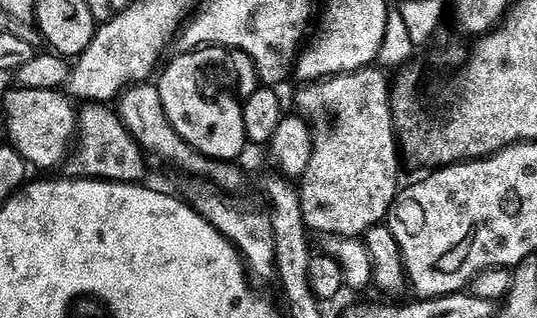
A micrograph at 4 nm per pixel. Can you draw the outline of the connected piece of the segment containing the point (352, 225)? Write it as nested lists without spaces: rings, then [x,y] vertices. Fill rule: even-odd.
[[[369,66],[358,70],[357,72],[347,72],[341,76],[330,76],[327,80],[317,80],[308,82],[303,85],[304,88],[296,96],[296,104],[299,115],[303,116],[312,126],[312,141],[314,142],[314,150],[310,158],[310,166],[306,170],[306,174],[302,178],[299,185],[300,201],[304,210],[304,217],[308,223],[309,229],[313,233],[320,232],[324,236],[355,236],[363,237],[371,228],[387,221],[391,211],[392,203],[396,201],[396,197],[402,187],[400,181],[400,164],[402,165],[402,156],[398,151],[398,141],[396,138],[396,125],[392,123],[392,84],[390,76],[380,69],[380,66]]]

